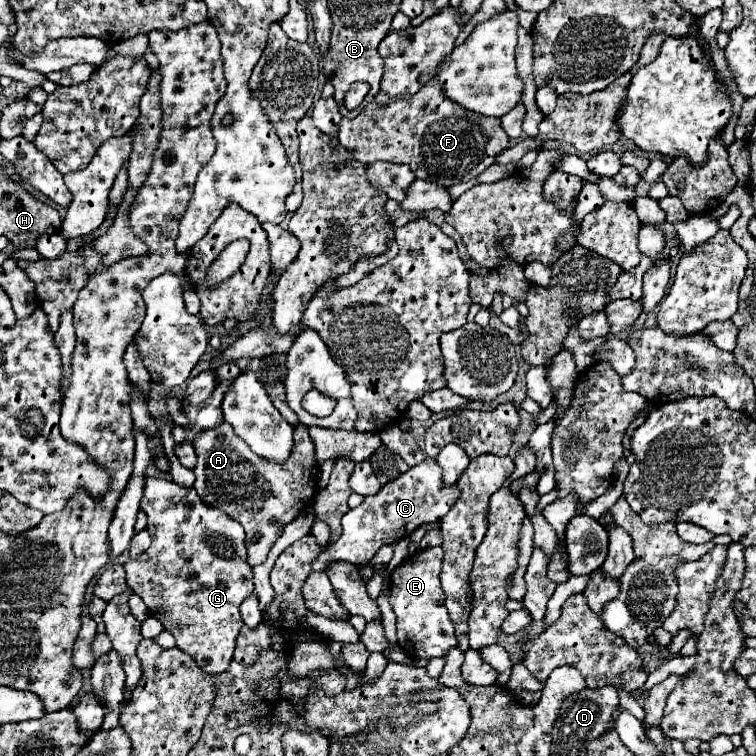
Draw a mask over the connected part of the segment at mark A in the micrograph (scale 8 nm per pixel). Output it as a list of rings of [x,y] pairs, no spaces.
[[[226,421],[214,429],[200,431],[194,437],[194,449],[198,455],[198,465],[194,469],[194,489],[198,497],[206,505],[222,509],[228,517],[236,519],[244,527],[248,565],[254,567],[264,563],[268,551],[282,535],[284,527],[302,511],[310,509],[318,493],[320,467],[308,427],[298,425],[294,429],[294,453],[282,465],[270,465],[270,461],[262,461],[262,457],[252,453],[246,441],[242,441]]]

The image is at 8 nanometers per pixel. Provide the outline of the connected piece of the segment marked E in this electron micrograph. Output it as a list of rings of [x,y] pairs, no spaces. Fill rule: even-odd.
[[[428,547],[406,557],[390,575],[390,605],[398,617],[398,645],[414,657],[444,657],[452,647],[458,647],[454,623],[444,605],[440,567],[442,547]]]

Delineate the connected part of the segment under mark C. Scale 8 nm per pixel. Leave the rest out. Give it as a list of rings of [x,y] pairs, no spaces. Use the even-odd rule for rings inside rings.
[[[426,457],[424,463],[408,469],[398,479],[386,483],[380,489],[380,493],[376,493],[374,497],[366,497],[356,509],[350,509],[342,517],[340,539],[318,555],[312,569],[324,571],[332,561],[350,561],[350,563],[370,561],[382,545],[392,545],[408,537],[414,529],[418,529],[424,523],[440,521],[458,501],[458,497],[460,497],[458,485],[444,485],[442,467],[432,457]]]

